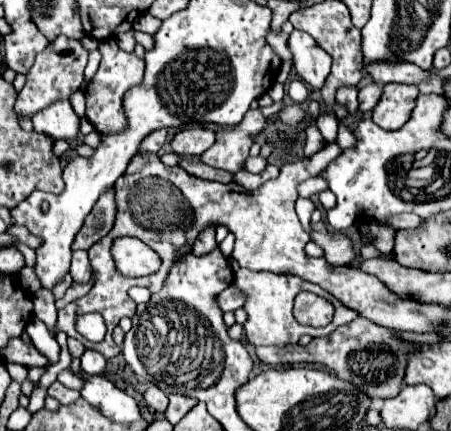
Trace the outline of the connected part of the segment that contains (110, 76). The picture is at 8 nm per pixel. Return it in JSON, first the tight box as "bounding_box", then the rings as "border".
{"bounding_box":[85,38,145,134],"border":[[[115,38],[113,40],[105,40],[99,42],[99,50],[103,54],[101,58],[101,66],[97,70],[97,74],[91,78],[91,82],[85,88],[85,98],[87,98],[87,118],[91,120],[91,124],[95,126],[97,132],[107,134],[107,132],[117,132],[125,128],[125,112],[123,112],[123,94],[139,84],[143,80],[143,68],[145,62],[143,58],[137,58],[135,54],[127,54],[123,50],[119,50]]]}

